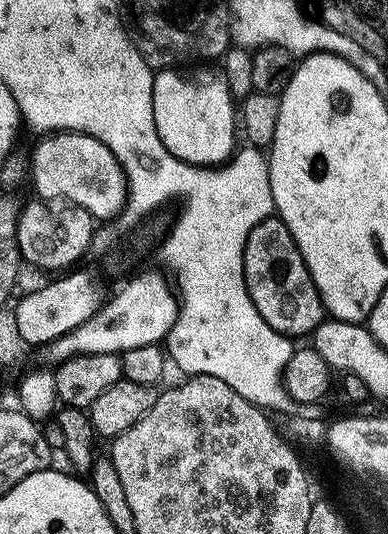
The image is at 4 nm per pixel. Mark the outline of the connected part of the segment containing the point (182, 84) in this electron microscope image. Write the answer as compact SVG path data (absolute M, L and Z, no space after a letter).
M200 66L197 72L160 72L155 73L154 82L154 122L158 126L158 138L166 150L183 164L191 164L201 170L216 170L227 165L237 151L238 140L238 104L232 95L228 79L223 71L207 72Z

